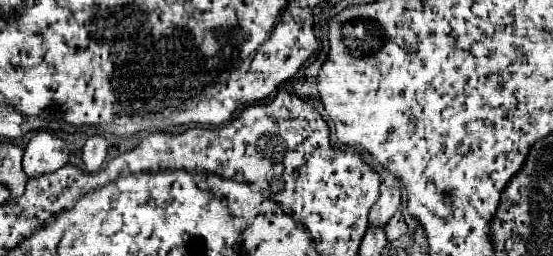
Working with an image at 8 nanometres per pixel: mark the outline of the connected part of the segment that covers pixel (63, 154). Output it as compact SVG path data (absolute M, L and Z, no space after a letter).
M37 132L25 146L23 170L27 178L43 176L65 166L67 158L69 158L69 152L65 150L63 140L51 136L49 132Z

